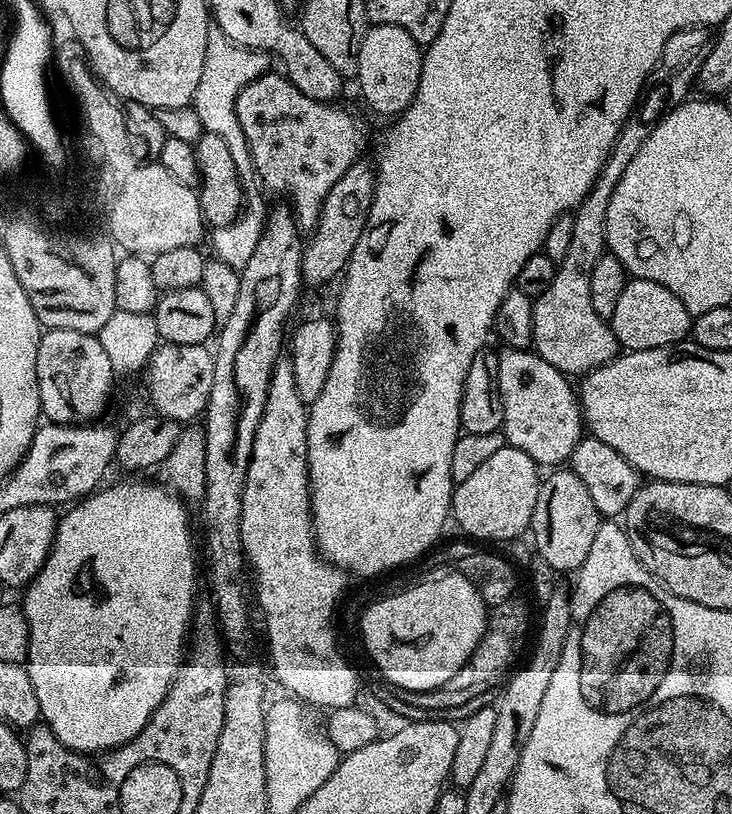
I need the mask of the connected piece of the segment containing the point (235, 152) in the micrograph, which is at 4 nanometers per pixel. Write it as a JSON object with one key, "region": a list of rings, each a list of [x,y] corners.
{"region":[[[215,22],[209,23],[207,28],[206,38],[206,55],[205,61],[202,64],[201,77],[198,78],[198,85],[195,94],[192,98],[191,107],[194,108],[195,113],[198,114],[199,121],[202,122],[203,128],[206,132],[217,134],[218,138],[222,138],[226,146],[229,147],[230,158],[234,161],[237,174],[240,176],[241,188],[243,189],[243,202],[241,204],[241,212],[238,219],[236,219],[230,226],[213,229],[212,248],[213,255],[230,265],[236,271],[246,266],[250,257],[254,254],[254,249],[258,246],[258,241],[261,238],[261,232],[264,229],[267,215],[270,211],[269,204],[266,204],[268,198],[264,184],[261,178],[256,174],[253,166],[253,158],[250,154],[249,143],[246,142],[246,136],[242,131],[242,126],[238,122],[236,114],[237,96],[246,86],[252,81],[256,81],[267,73],[272,64],[272,58],[269,53],[258,51],[256,49],[240,47],[233,43],[232,40],[226,38],[221,28]]]}

